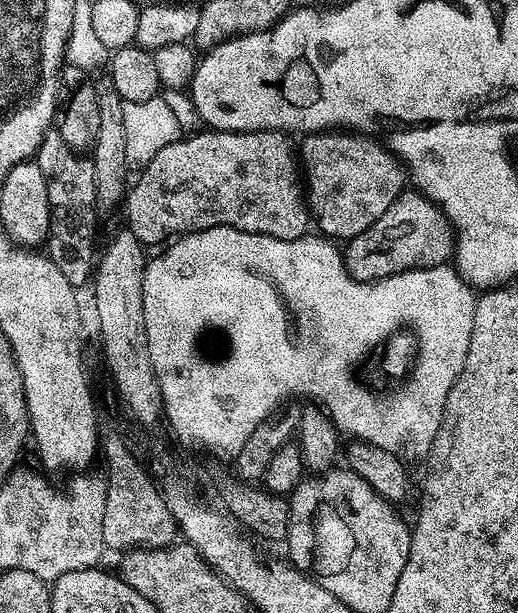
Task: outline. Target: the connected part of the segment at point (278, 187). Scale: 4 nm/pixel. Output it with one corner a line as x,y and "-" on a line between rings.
202,130
206,132
198,132
195,136
181,138
164,150
160,150
158,154
148,164
137,173
138,181
133,181
132,187
129,189
128,195
124,201
124,209
126,208
126,220
128,230
132,234
136,234
136,238
144,246
150,244
158,244
161,240
169,241
171,238
177,237
179,234
188,232
199,232
200,230
208,230
216,226
228,226
235,228
241,232
251,232
252,234
260,234
261,236
271,236
272,238
280,238
281,240
299,240
301,236
307,235
312,228
312,213
308,207
308,196
304,191
304,180
300,175
300,160
296,155
296,148
290,145
291,137
285,132
220,132
217,130

